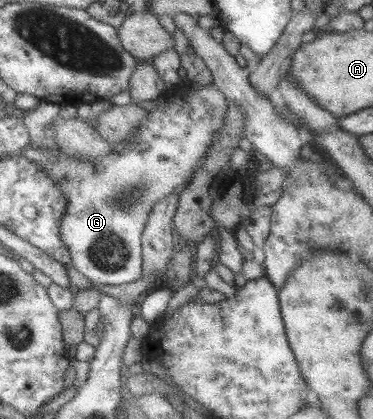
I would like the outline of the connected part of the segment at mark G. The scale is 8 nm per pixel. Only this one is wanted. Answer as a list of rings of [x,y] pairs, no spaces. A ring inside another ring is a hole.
[[[212,82],[209,85],[205,85],[200,89],[193,88],[190,84],[180,84],[178,87],[170,87],[165,92],[164,100],[167,101],[166,104],[162,106],[158,105],[153,108],[147,119],[142,121],[142,124],[138,127],[138,130],[135,132],[135,135],[131,138],[130,141],[126,141],[123,143],[118,143],[115,145],[115,152],[112,151],[110,154],[103,156],[101,159],[81,159],[74,156],[69,156],[68,154],[53,153],[52,156],[46,151],[39,149],[38,147],[34,147],[33,145],[27,146],[25,148],[24,155],[30,159],[31,162],[34,162],[39,168],[45,170],[48,175],[50,175],[50,179],[54,180],[54,183],[58,185],[60,191],[66,195],[66,199],[68,199],[68,214],[64,216],[62,220],[62,224],[60,224],[60,234],[62,235],[62,241],[64,241],[64,245],[70,249],[72,252],[72,265],[74,265],[78,271],[85,274],[92,282],[98,284],[126,284],[126,282],[134,283],[138,281],[143,276],[143,263],[144,263],[144,252],[143,252],[143,232],[144,229],[148,225],[148,221],[150,221],[150,215],[152,215],[152,211],[154,211],[154,207],[160,203],[160,201],[164,201],[164,199],[168,199],[170,195],[174,195],[174,191],[178,189],[178,187],[182,187],[184,183],[191,183],[191,180],[194,179],[194,175],[199,172],[199,168],[203,166],[205,160],[207,160],[207,156],[209,156],[209,152],[211,152],[211,148],[213,148],[213,144],[219,140],[221,137],[221,130],[223,130],[224,125],[227,124],[227,112],[230,108],[228,97],[226,96],[224,91],[220,90],[220,87]]]

